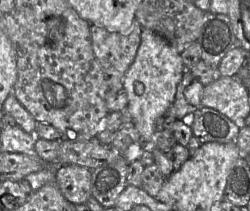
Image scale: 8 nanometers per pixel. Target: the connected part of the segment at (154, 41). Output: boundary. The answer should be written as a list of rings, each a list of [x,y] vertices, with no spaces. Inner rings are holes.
[[[142,28],[141,43],[133,63],[125,73],[123,89],[128,98],[127,110],[140,134],[143,150],[152,152],[155,160],[154,164],[158,166],[165,178],[170,177],[175,170],[172,162],[169,161],[165,153],[155,147],[151,138],[156,132],[157,120],[174,103],[177,87],[185,71],[180,53],[160,35],[149,29]]]

